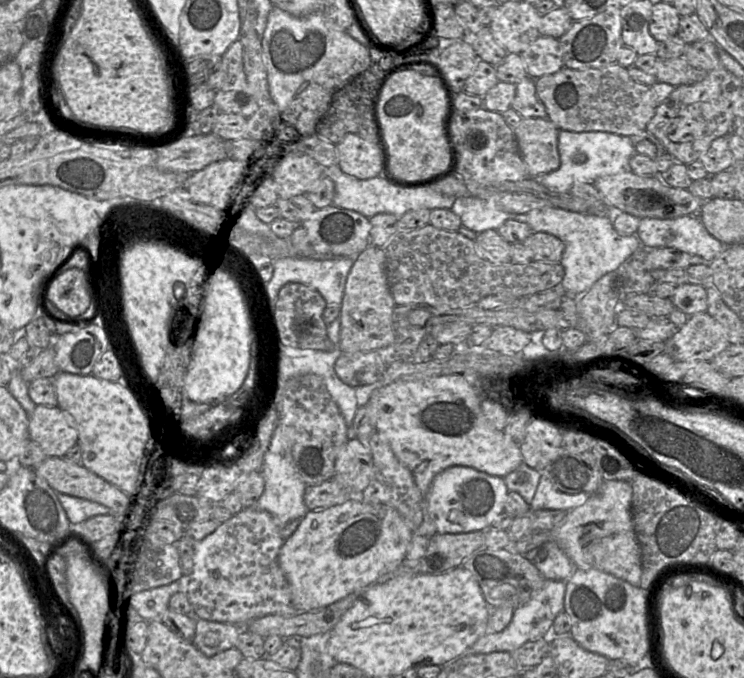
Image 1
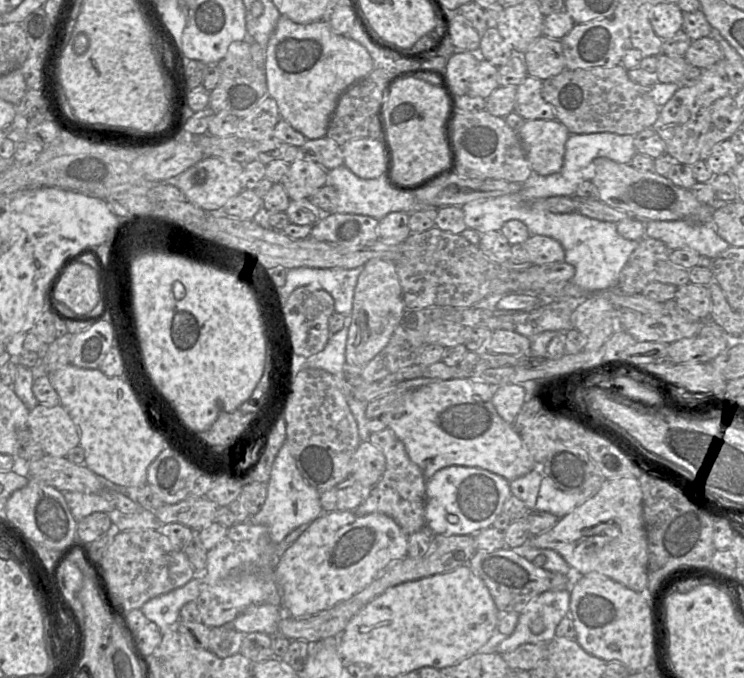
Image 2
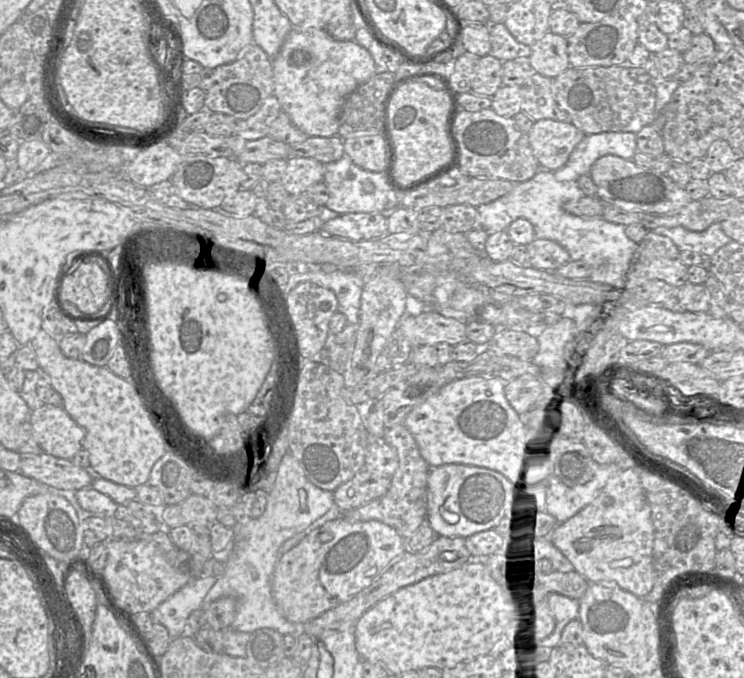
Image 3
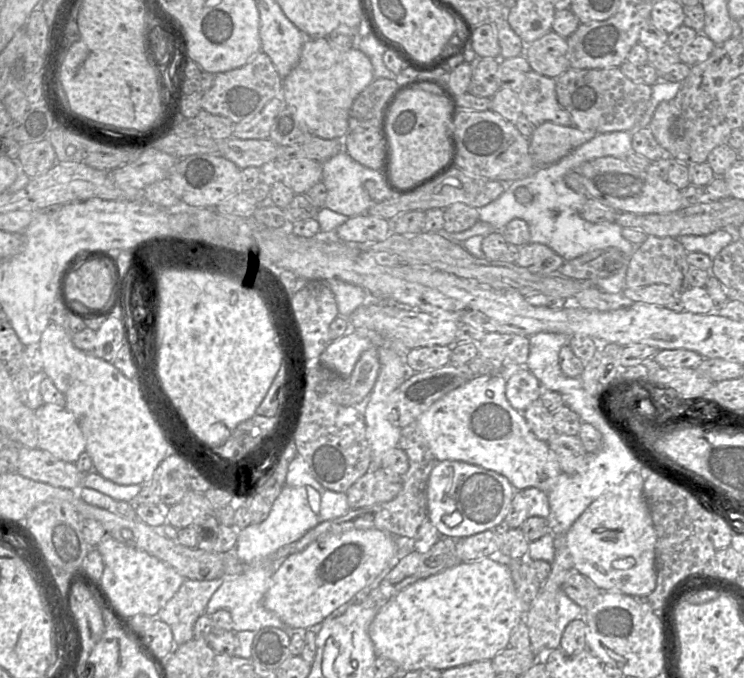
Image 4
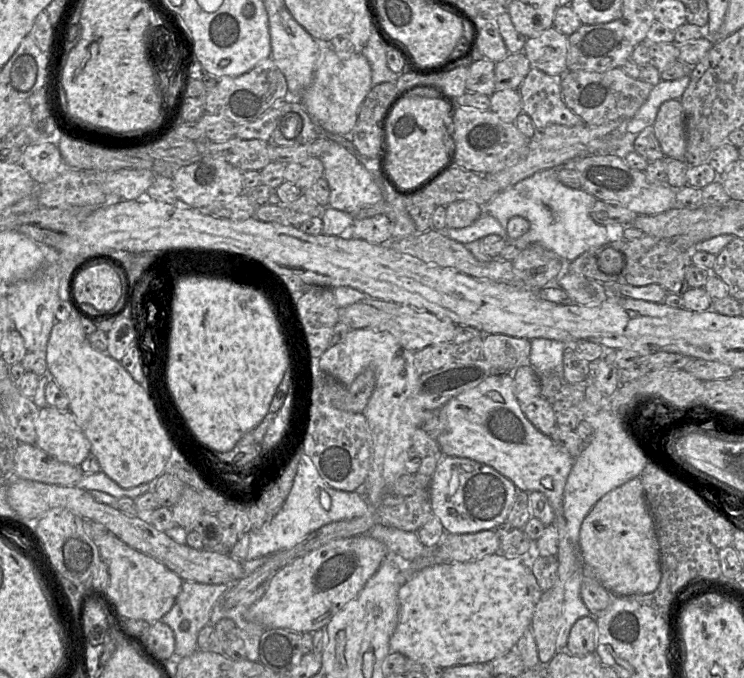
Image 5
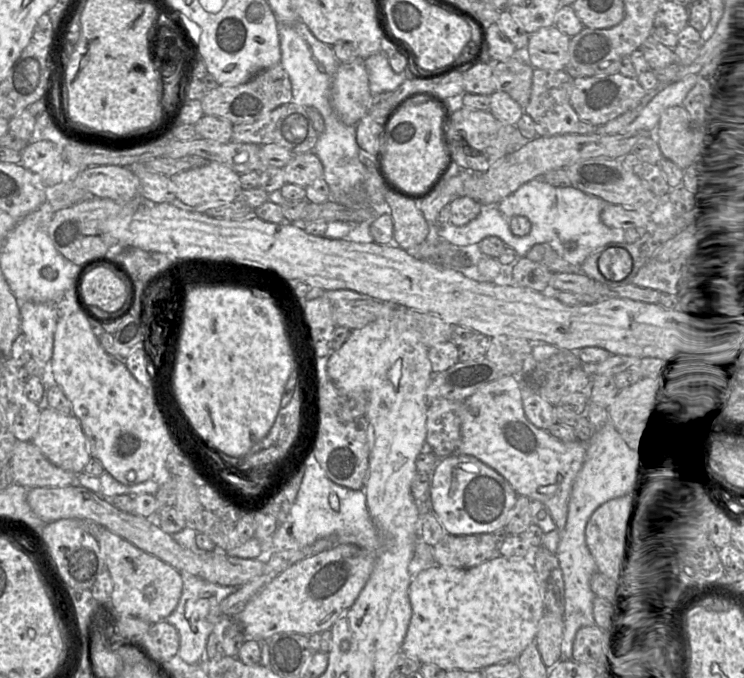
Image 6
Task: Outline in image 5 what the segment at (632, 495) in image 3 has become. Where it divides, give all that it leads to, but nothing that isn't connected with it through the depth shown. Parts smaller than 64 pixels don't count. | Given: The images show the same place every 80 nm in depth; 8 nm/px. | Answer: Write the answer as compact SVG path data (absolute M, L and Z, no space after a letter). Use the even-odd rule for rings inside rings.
M639 477L605 494L584 518L579 534L580 559L596 571L597 579L613 595L641 595L654 592L661 580L659 542Z

